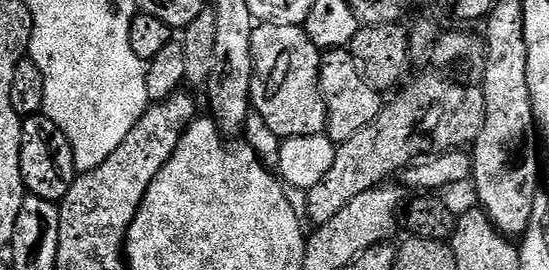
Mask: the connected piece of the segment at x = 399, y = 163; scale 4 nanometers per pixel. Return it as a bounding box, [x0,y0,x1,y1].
[304,31,485,225]

